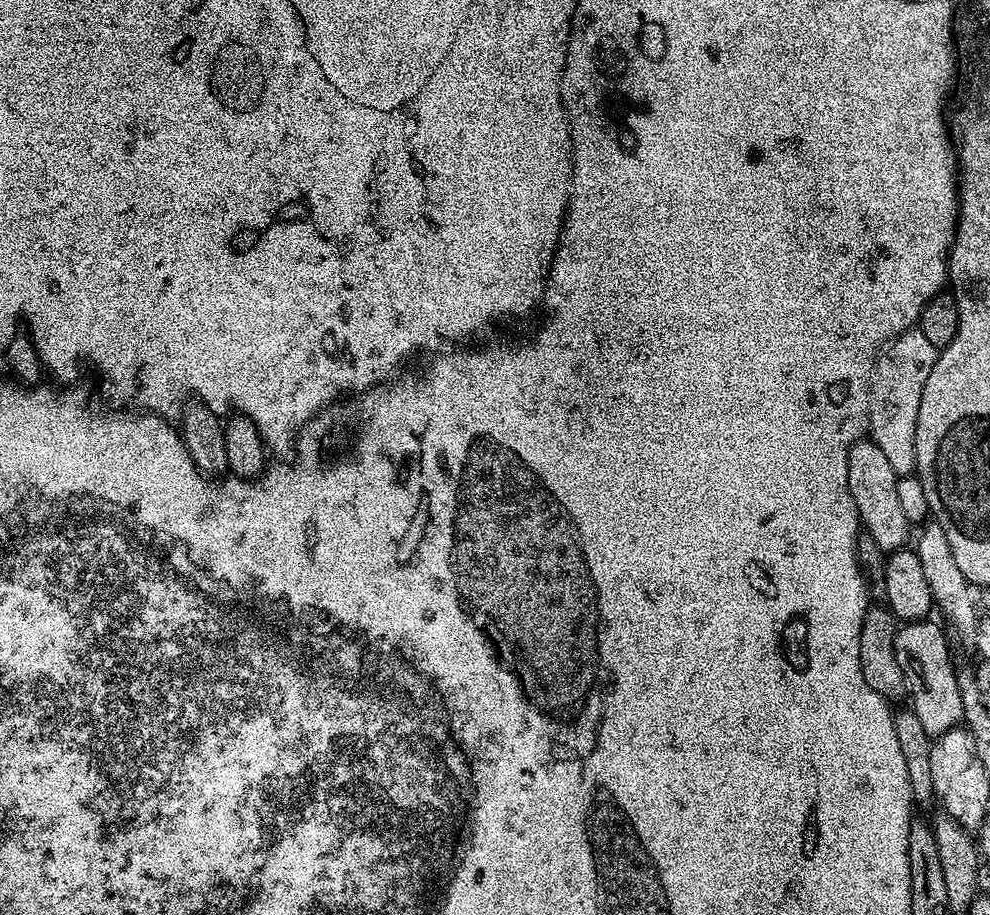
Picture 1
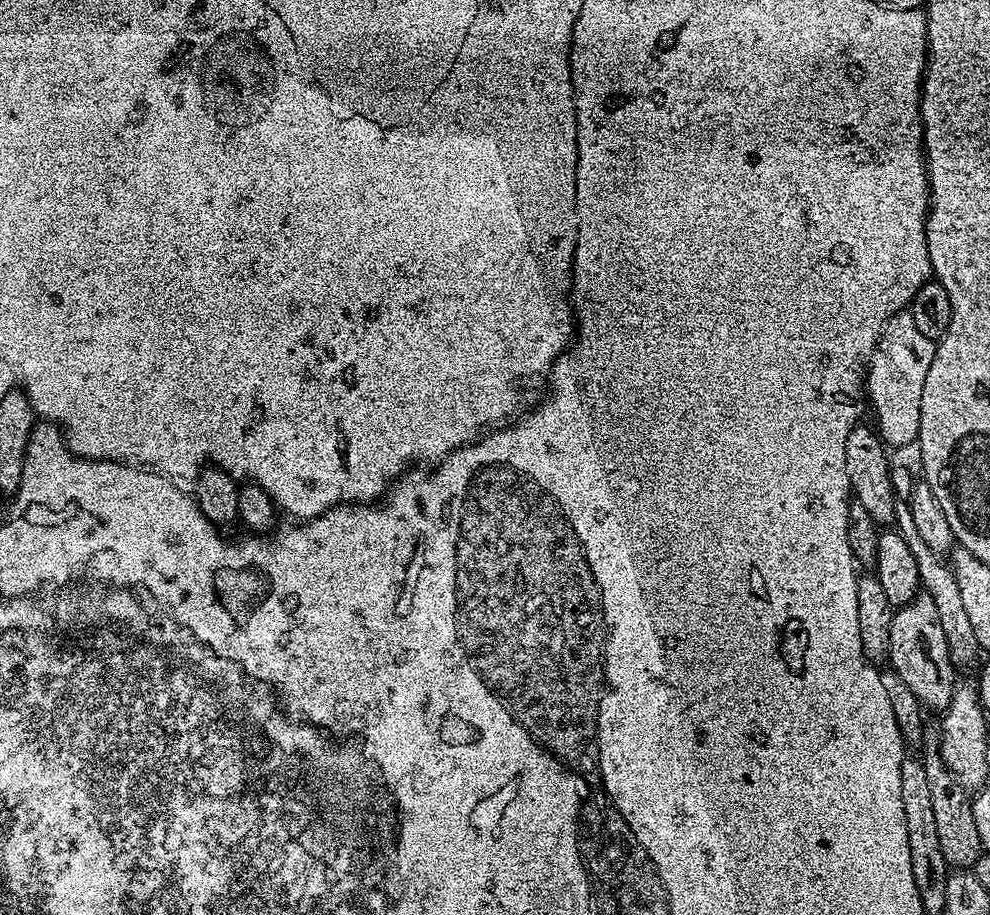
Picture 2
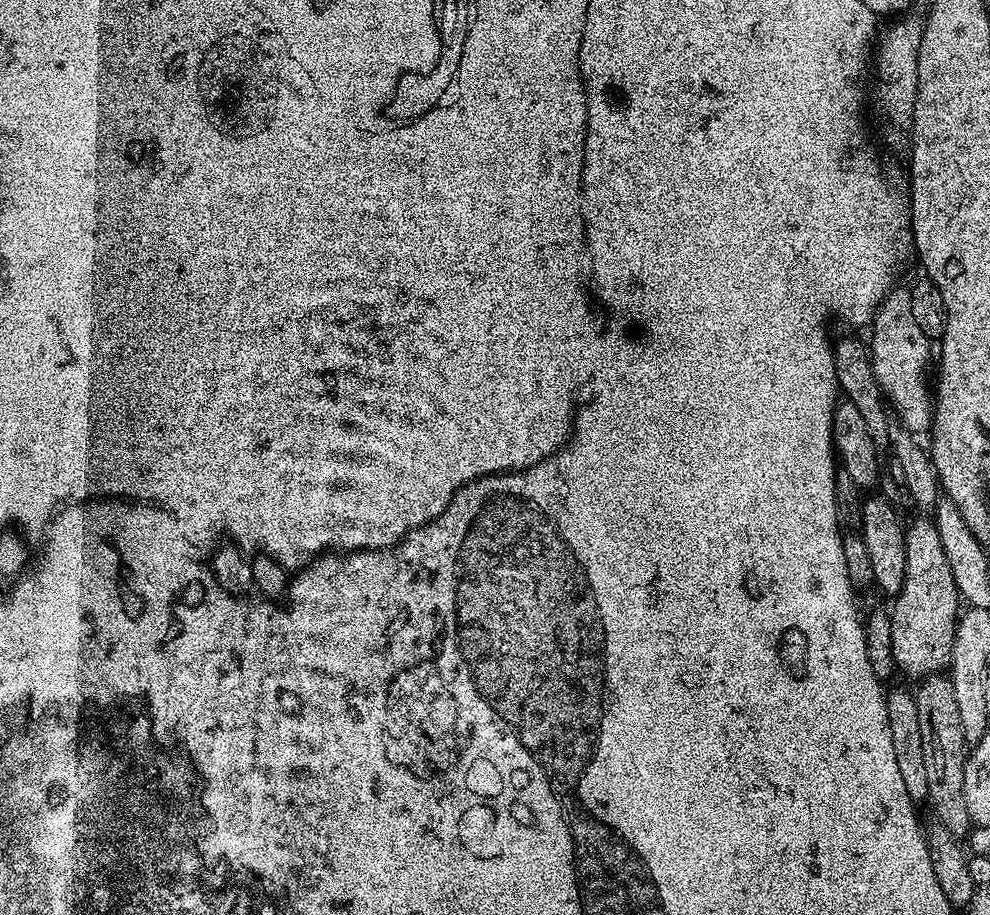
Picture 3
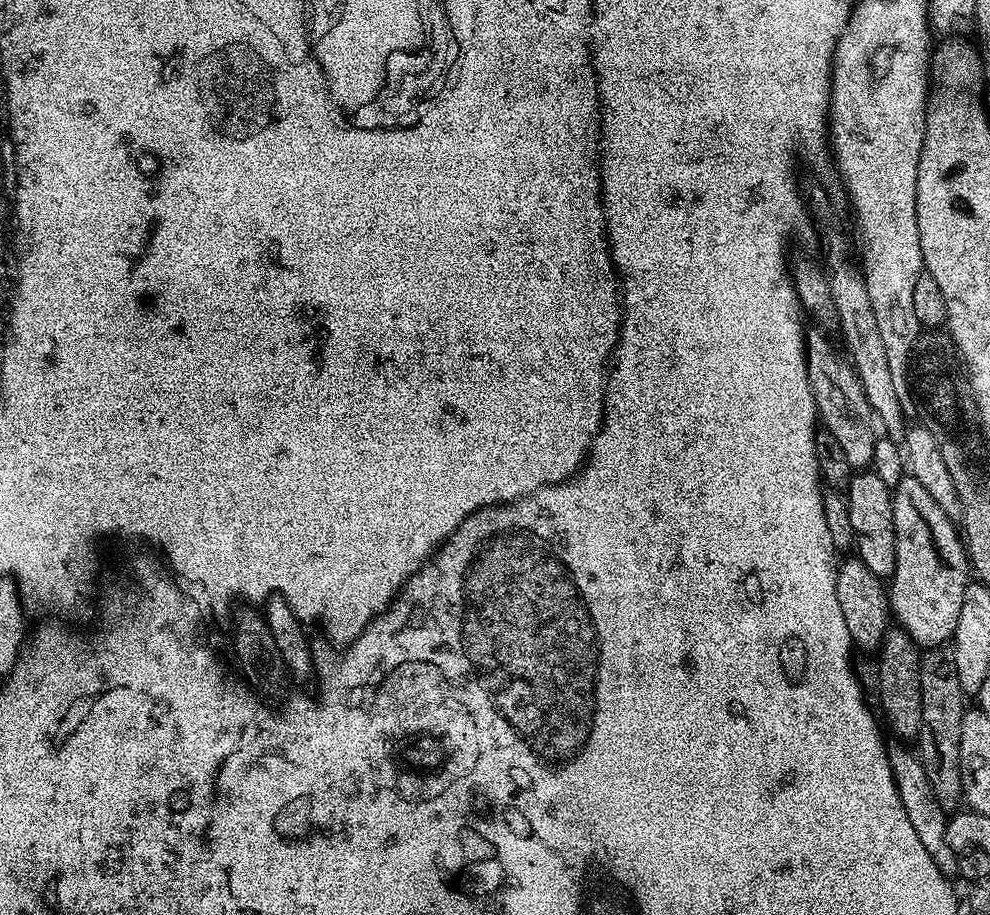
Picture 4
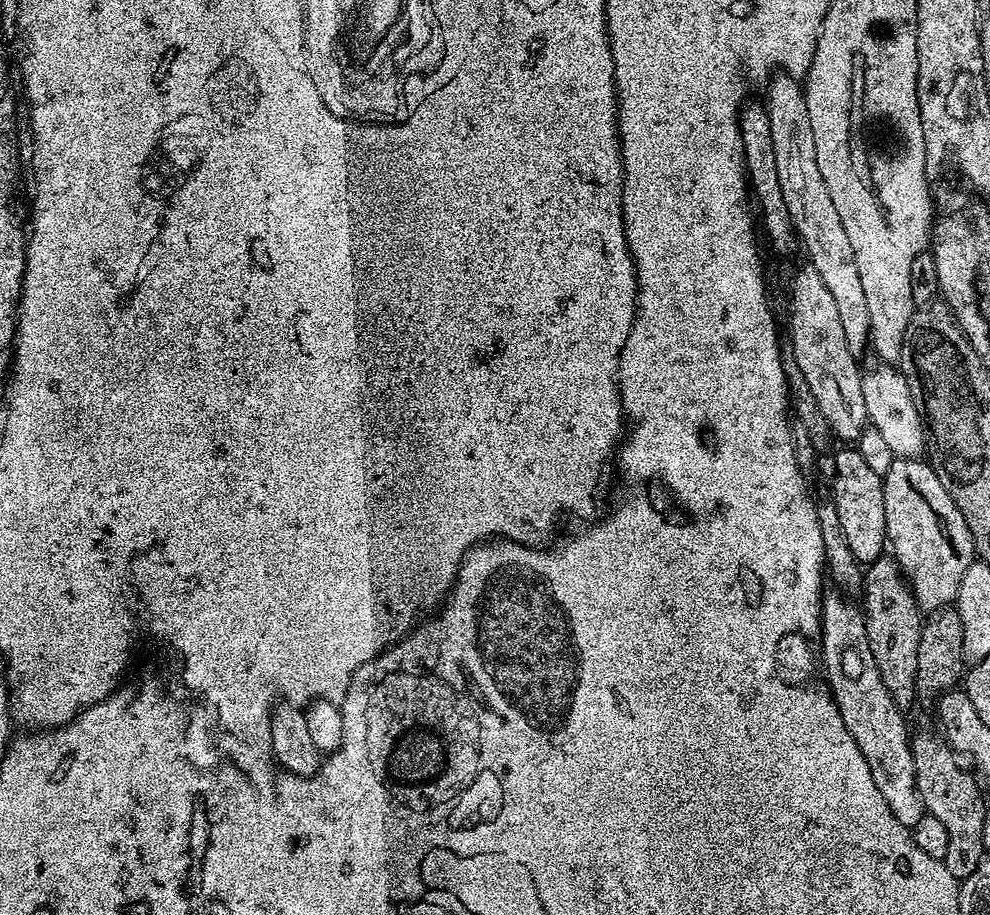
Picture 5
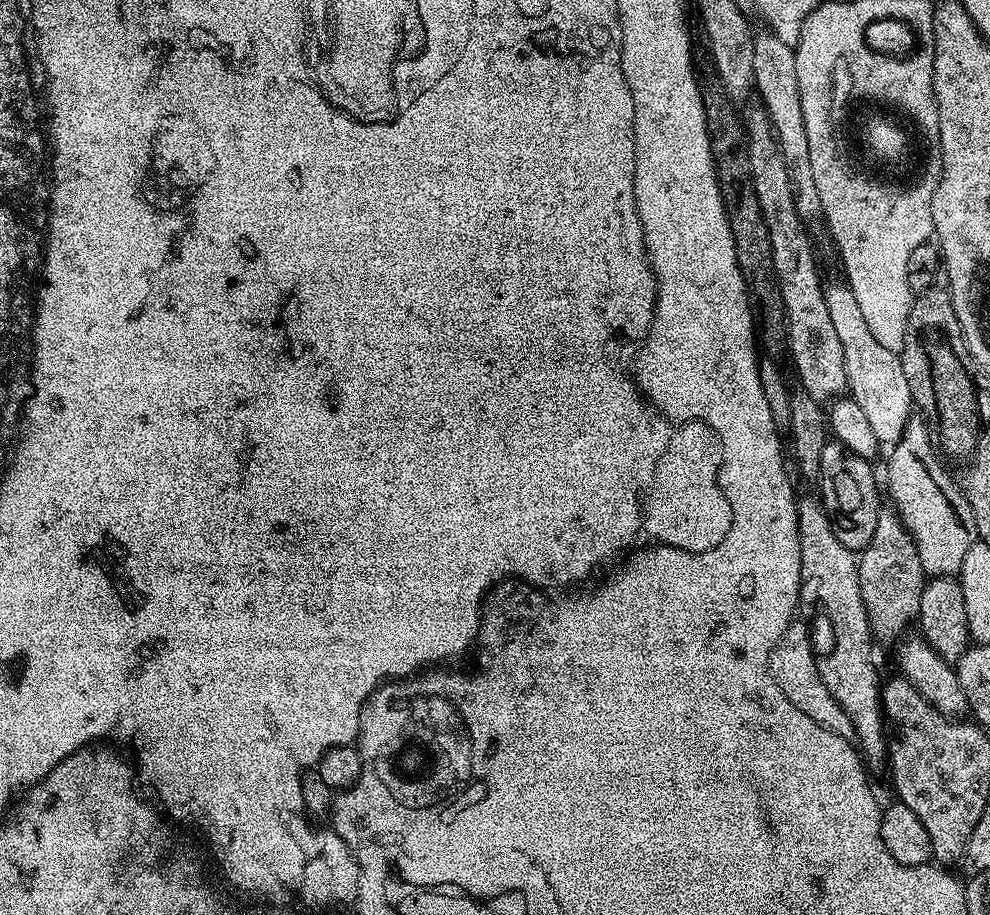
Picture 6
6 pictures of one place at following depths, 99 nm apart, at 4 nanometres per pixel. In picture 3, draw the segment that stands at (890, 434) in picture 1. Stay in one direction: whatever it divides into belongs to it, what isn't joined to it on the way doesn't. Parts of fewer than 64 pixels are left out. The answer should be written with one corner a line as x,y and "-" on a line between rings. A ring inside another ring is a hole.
902,286
893,287
892,291
888,293
887,296
884,297
883,302
880,304
879,308
876,310
876,315
874,319
871,321
870,329
872,328
872,342
870,341
870,353
872,359
873,366
873,374
875,374
877,378
877,382
880,385
880,391
882,391
883,395
887,397
890,401
891,411
894,413
896,411
896,416
899,423
905,428
907,432
913,434
921,434
920,432
927,433
932,426
932,410
934,407
933,401
930,399
930,384
924,381
924,375
928,372
928,347
930,347
930,341
926,334
922,334
921,328
914,323
914,314
910,310
910,294
908,293
908,288

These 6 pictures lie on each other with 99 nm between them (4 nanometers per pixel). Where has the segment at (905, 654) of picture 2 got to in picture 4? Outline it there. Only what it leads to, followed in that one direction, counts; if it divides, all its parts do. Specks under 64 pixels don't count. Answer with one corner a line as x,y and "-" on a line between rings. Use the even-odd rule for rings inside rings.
911,474
895,481
892,509
894,510
896,565
894,574
890,577
890,587
887,589
891,615
895,623
903,628
906,634
910,634
912,641
921,649
927,650
947,645
956,635
958,614
962,610
962,598
970,583
968,550
964,546
953,517
948,516
946,510
942,510
942,506
934,502
934,498
930,498
930,490
926,490
926,486
922,486
922,482
918,482

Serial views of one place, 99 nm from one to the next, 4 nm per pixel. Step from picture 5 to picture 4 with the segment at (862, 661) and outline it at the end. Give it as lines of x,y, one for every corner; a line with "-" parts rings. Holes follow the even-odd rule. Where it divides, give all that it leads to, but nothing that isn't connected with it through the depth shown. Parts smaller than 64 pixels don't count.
894,746
888,748
888,761
894,778
894,786
898,790
898,798
902,798
902,810
906,810
906,818
910,818
910,826
918,834
922,846
926,846
926,854
934,858
934,866
942,870
945,876
952,878
958,872
958,853
952,849
950,842
946,842
946,826
948,816
944,807
934,798
934,790
930,786
930,778
926,778
926,770
922,766
919,755
912,752
908,746

